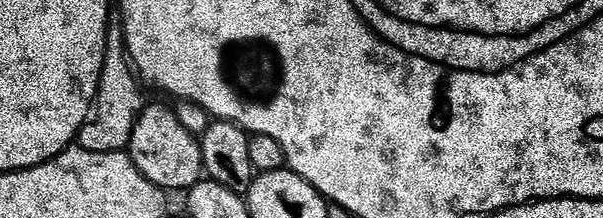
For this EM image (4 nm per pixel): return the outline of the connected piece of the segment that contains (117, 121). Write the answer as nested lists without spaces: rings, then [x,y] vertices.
[[[110,24],[109,31],[105,34],[105,58],[97,97],[93,100],[83,127],[77,133],[76,144],[96,153],[119,153],[128,150],[135,123],[147,104],[147,98],[141,94],[141,89],[143,90],[142,82],[129,59],[129,53],[125,50],[125,30],[120,24]]]

